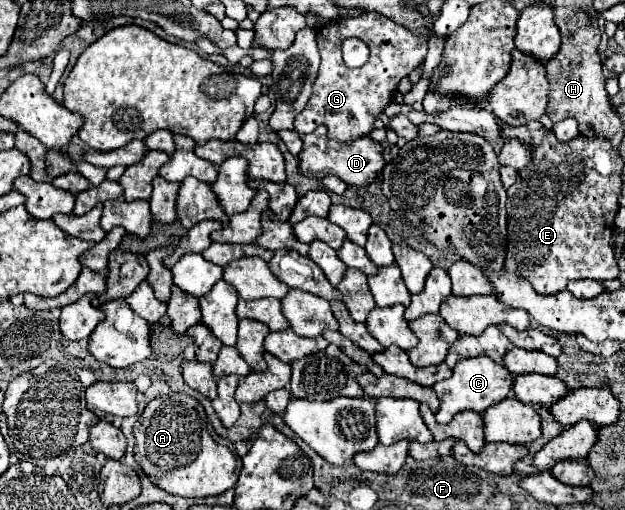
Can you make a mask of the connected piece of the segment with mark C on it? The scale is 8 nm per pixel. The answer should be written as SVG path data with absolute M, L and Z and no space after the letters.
M470 357L470 359L460 359L456 367L452 369L454 375L446 381L440 381L434 385L434 391L440 399L440 411L436 413L438 423L450 423L450 419L460 413L460 411L476 411L484 413L490 405L500 403L502 399L508 397L510 387L512 387L512 375L506 371L504 365L498 365L490 357Z

